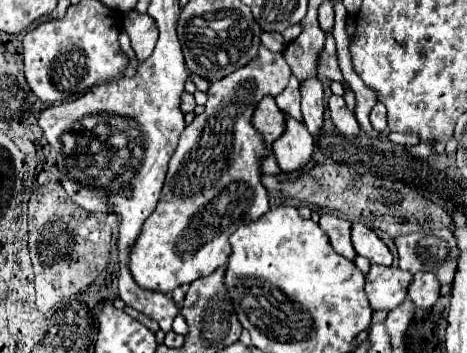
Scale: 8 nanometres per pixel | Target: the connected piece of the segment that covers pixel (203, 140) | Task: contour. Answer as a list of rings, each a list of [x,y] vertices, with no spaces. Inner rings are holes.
[[[260,45],[258,55],[260,57],[252,59],[252,63],[248,63],[240,71],[234,71],[232,75],[226,75],[224,79],[210,85],[206,111],[202,115],[196,115],[196,119],[180,135],[176,153],[170,159],[170,169],[156,211],[144,221],[136,243],[132,243],[128,261],[130,273],[138,287],[170,293],[180,285],[210,275],[228,261],[230,233],[234,233],[244,223],[260,219],[270,209],[266,187],[260,181],[260,161],[268,153],[268,147],[264,145],[262,135],[250,125],[250,117],[256,109],[256,103],[264,95],[278,95],[284,91],[292,73],[282,53],[272,53],[264,45]]]

